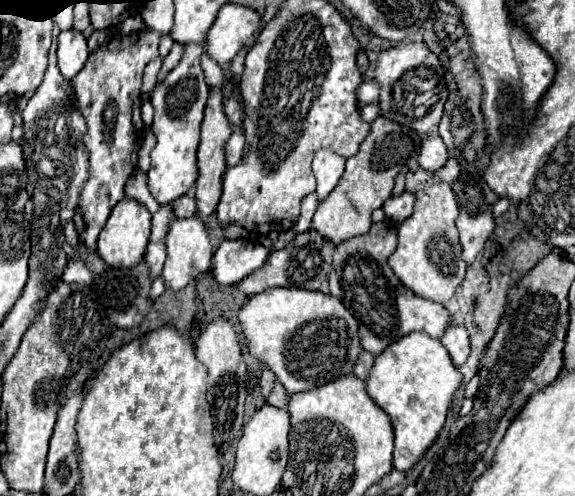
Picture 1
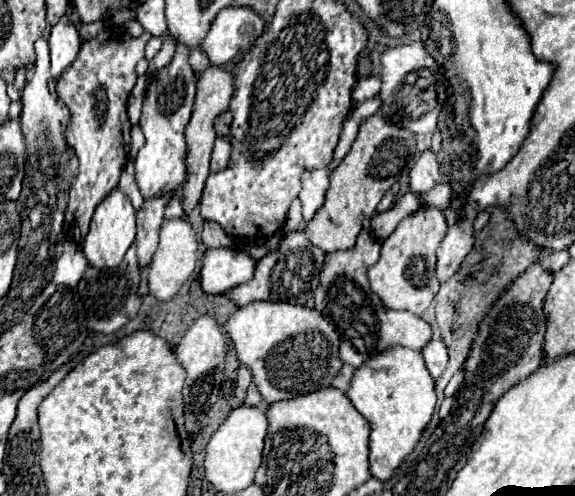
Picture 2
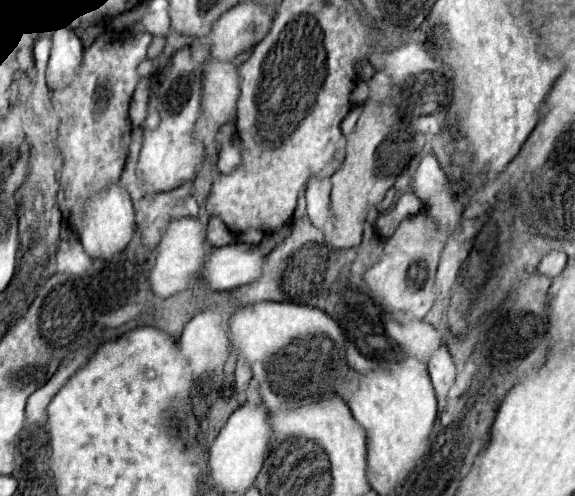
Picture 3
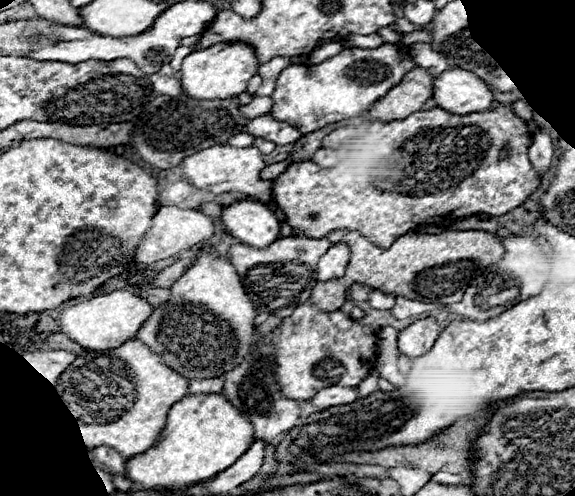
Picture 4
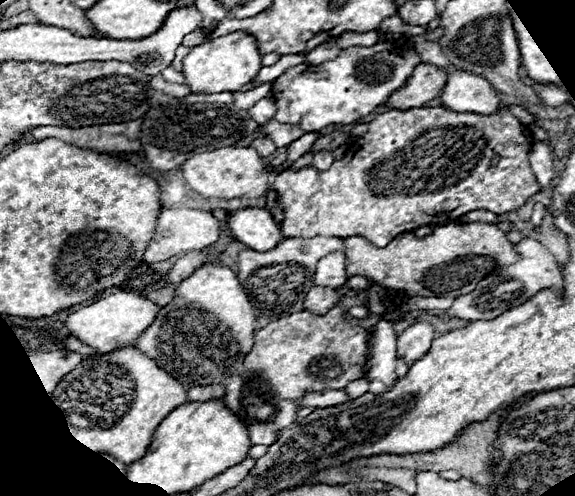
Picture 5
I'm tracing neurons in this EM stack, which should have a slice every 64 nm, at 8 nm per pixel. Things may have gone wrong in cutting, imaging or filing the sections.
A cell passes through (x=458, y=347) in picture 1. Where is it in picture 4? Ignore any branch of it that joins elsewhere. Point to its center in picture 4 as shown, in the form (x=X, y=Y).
(x=247, y=467)

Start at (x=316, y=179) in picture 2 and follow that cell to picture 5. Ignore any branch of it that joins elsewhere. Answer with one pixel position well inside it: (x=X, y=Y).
(x=330, y=273)

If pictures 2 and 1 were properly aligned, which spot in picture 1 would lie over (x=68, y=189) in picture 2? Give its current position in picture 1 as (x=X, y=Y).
(x=76, y=191)

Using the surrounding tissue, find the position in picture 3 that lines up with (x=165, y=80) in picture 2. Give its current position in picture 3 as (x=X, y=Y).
(x=167, y=81)

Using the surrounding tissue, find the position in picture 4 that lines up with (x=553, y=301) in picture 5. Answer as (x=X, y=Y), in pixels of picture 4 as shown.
(x=553, y=304)

